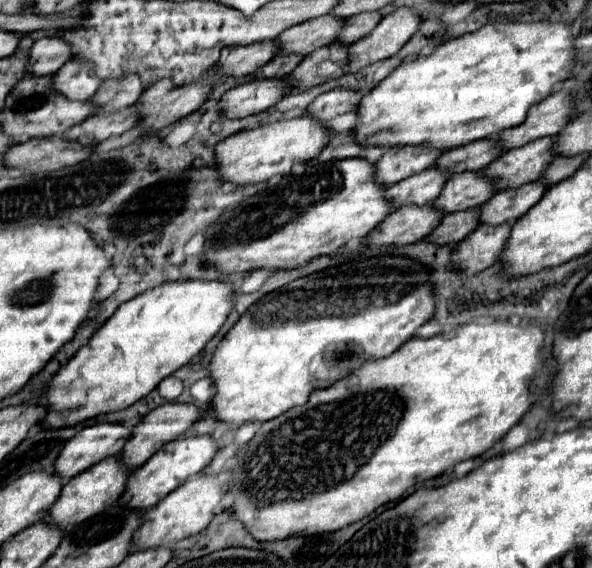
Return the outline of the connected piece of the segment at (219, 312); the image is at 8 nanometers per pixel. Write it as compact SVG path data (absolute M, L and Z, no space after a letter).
M174 280L164 282L156 288L138 294L136 298L124 302L106 324L90 338L86 346L82 346L66 366L58 370L58 374L50 382L50 390L46 394L48 416L44 418L44 428L60 428L64 424L78 424L98 414L122 410L136 400L144 398L152 392L166 376L174 374L178 368L186 366L194 356L198 356L204 346L218 334L224 320L232 312L236 302L236 292L230 282L222 280Z

